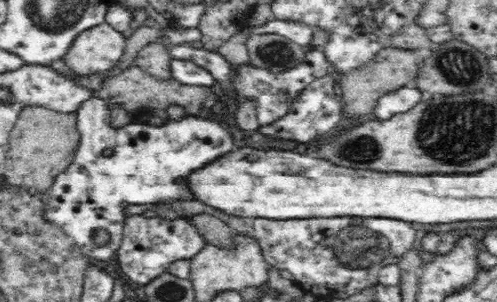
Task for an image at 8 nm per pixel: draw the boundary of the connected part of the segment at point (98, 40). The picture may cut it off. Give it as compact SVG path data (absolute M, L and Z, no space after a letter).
M110 23L85 30L69 50L65 61L78 74L91 77L112 70L125 55L127 39Z

